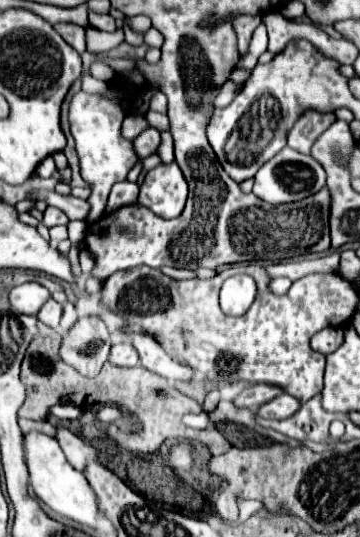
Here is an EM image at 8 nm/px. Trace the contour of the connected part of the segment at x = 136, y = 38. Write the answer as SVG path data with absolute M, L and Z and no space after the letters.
M124 17L124 33L126 33L126 43L130 43L130 45L144 45L144 33L134 31L128 25L128 17Z

